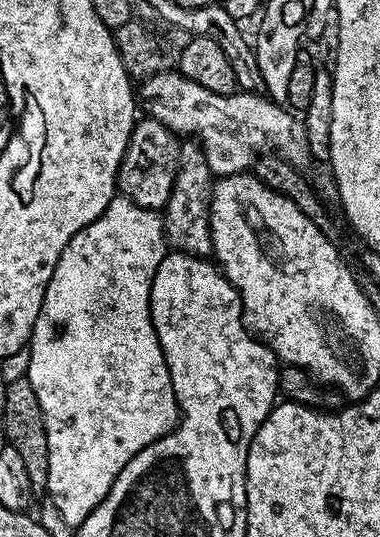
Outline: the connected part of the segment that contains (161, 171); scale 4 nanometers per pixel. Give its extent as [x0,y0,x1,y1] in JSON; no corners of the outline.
[116,116,180,212]

